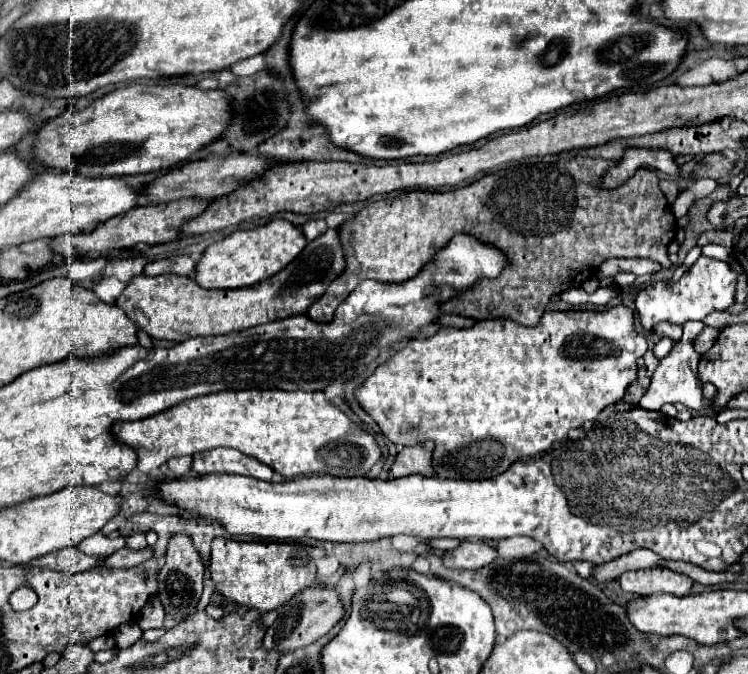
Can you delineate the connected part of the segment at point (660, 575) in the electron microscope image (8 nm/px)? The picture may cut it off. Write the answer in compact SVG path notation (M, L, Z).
M653 566L645 570L627 570L617 580L625 592L635 592L639 596L651 596L657 592L687 596L689 588L693 586L693 580L689 576L673 572L663 566Z

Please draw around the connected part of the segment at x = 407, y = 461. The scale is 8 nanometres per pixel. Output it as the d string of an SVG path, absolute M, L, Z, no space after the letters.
M423 442L423 444L415 444L399 450L389 470L391 478L403 478L411 474L433 476L431 454L433 454L433 442Z

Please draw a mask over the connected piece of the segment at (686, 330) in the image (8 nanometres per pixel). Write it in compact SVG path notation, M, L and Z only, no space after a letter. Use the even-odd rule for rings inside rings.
M685 322L683 324L683 336L681 346L689 346L689 342L703 330L703 322Z

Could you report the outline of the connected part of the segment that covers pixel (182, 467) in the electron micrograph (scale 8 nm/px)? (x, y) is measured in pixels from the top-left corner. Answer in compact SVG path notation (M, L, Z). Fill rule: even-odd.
M181 456L181 458L171 458L167 462L169 470L175 474L175 476L185 476L189 470L191 470L191 456Z

